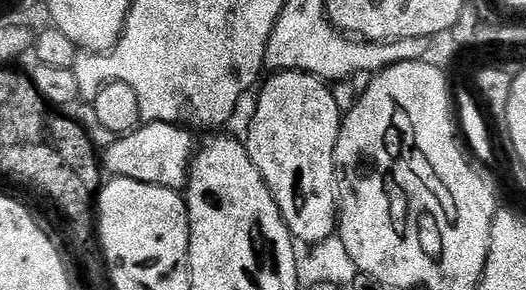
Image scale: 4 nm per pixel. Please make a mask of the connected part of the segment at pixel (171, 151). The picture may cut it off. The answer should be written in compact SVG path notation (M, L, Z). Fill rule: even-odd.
M143 123L132 133L125 133L116 136L115 142L105 150L105 169L108 174L117 177L128 177L137 179L141 183L150 185L160 185L166 189L176 191L186 190L187 179L191 175L191 158L195 156L197 141L191 138L191 133L187 127L180 127L178 124L169 123Z

